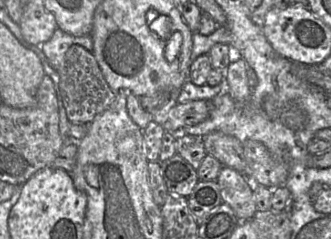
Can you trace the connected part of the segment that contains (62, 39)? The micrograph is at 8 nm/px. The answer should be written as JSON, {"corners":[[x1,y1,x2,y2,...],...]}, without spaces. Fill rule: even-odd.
{"corners":[[59,28,54,31,48,41,41,44,40,47,37,47,41,48,48,63,59,73,65,54,72,45,80,45,90,52,93,49,93,41,90,35,75,37]]}

